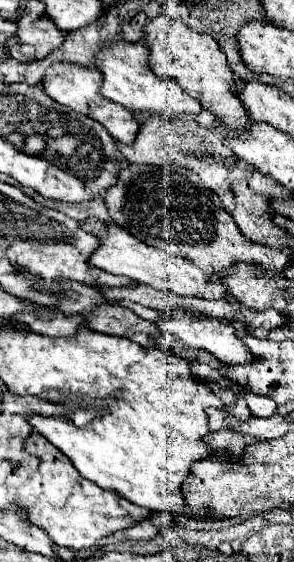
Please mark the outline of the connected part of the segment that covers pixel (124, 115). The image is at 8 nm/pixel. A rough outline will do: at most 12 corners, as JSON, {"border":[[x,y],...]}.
{"border":[[58,63],[44,91],[134,143],[140,123],[100,95],[102,73]]}

